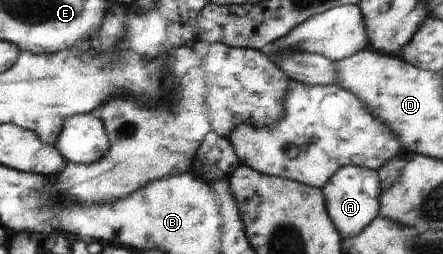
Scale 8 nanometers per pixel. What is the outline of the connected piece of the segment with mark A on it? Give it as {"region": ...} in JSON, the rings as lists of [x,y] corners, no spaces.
{"region":[[[360,166],[340,168],[323,187],[328,215],[343,238],[357,236],[379,216],[381,185],[375,170]]]}

